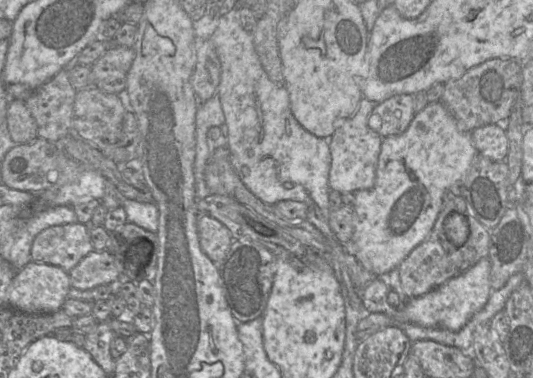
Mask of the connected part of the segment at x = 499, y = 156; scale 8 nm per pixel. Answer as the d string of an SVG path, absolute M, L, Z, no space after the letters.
M489 124L470 132L472 143L480 153L493 161L504 161L508 154L508 139L503 124Z

